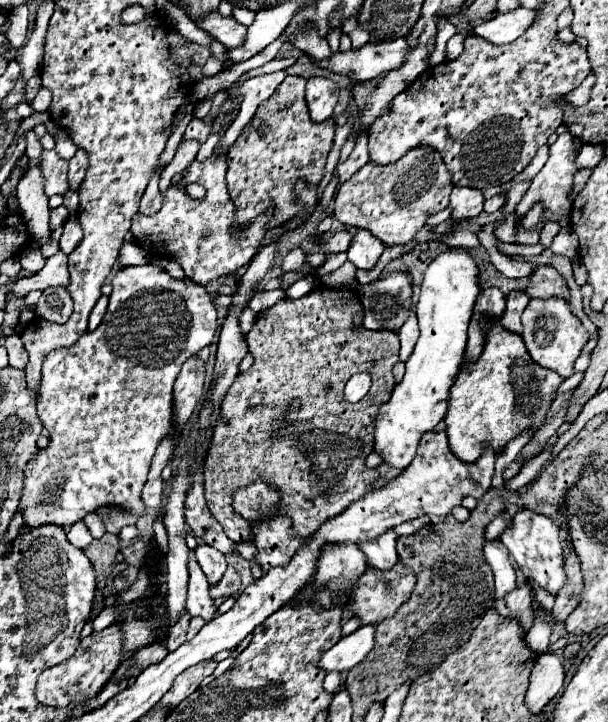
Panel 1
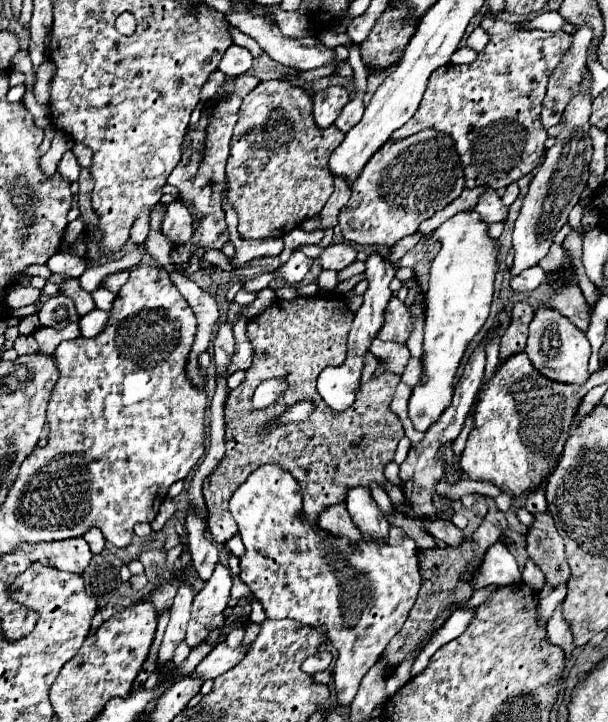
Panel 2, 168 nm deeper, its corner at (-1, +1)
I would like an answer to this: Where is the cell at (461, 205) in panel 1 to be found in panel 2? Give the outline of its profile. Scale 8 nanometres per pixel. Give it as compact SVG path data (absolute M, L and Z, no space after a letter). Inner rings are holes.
M489 189L489 191L479 199L475 211L481 215L481 219L483 219L485 223L497 223L497 221L505 221L505 219L507 219L509 207L505 207L505 205L501 203L497 191L491 191L491 189Z

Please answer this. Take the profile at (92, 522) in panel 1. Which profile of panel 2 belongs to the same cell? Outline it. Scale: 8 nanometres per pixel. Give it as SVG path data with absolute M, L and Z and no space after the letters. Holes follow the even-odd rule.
M89 529L85 535L83 535L83 539L89 543L89 547L91 547L91 553L95 555L95 553L101 553L103 549L105 549L105 539L103 539L103 535L101 535L101 531L99 529Z

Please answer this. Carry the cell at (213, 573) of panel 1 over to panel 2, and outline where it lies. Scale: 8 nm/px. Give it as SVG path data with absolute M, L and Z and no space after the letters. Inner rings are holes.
M221 563L215 565L213 577L207 581L203 591L193 599L191 609L191 621L187 627L187 645L199 647L203 639L207 639L207 633L215 627L223 627L225 623L225 607L229 603L231 595L231 575L229 569Z

